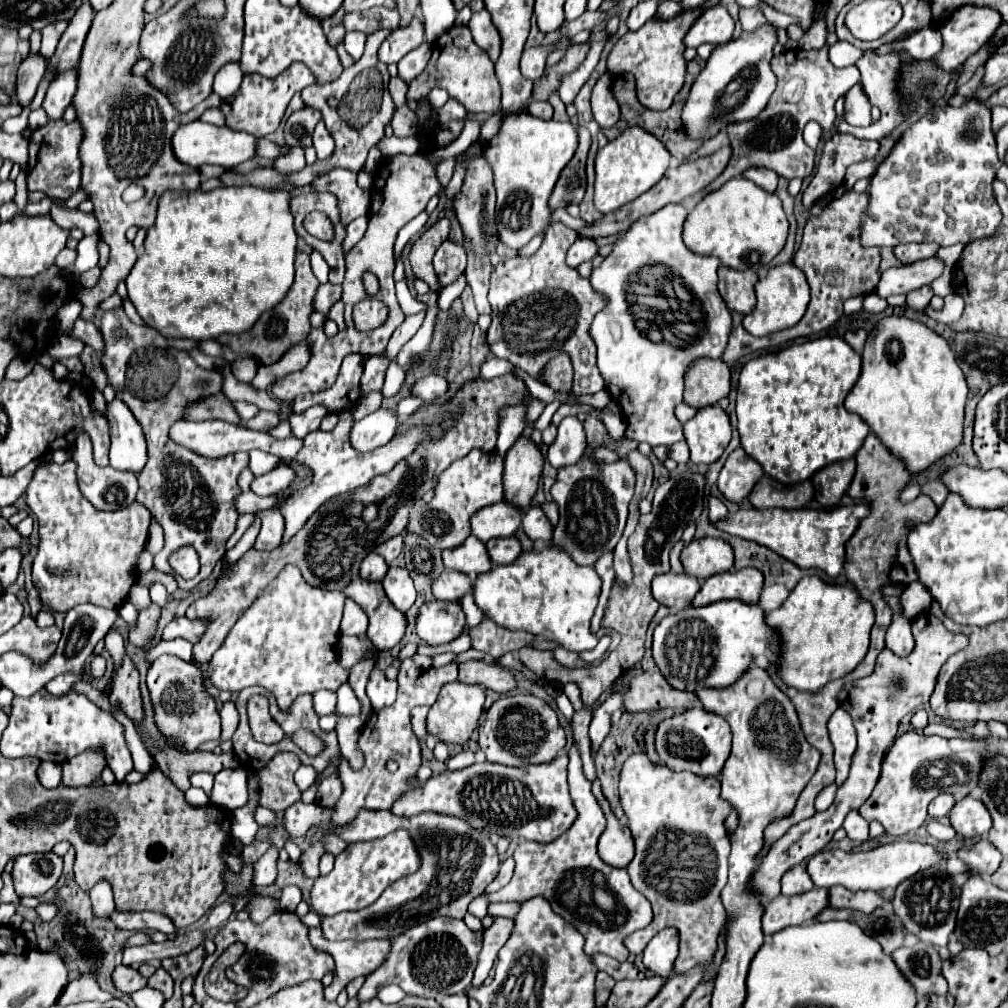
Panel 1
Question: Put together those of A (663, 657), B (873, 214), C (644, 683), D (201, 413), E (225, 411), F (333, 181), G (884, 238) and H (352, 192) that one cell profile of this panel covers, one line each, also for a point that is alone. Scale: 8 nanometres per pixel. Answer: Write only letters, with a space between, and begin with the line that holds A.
A
B G
C
D E
F H

